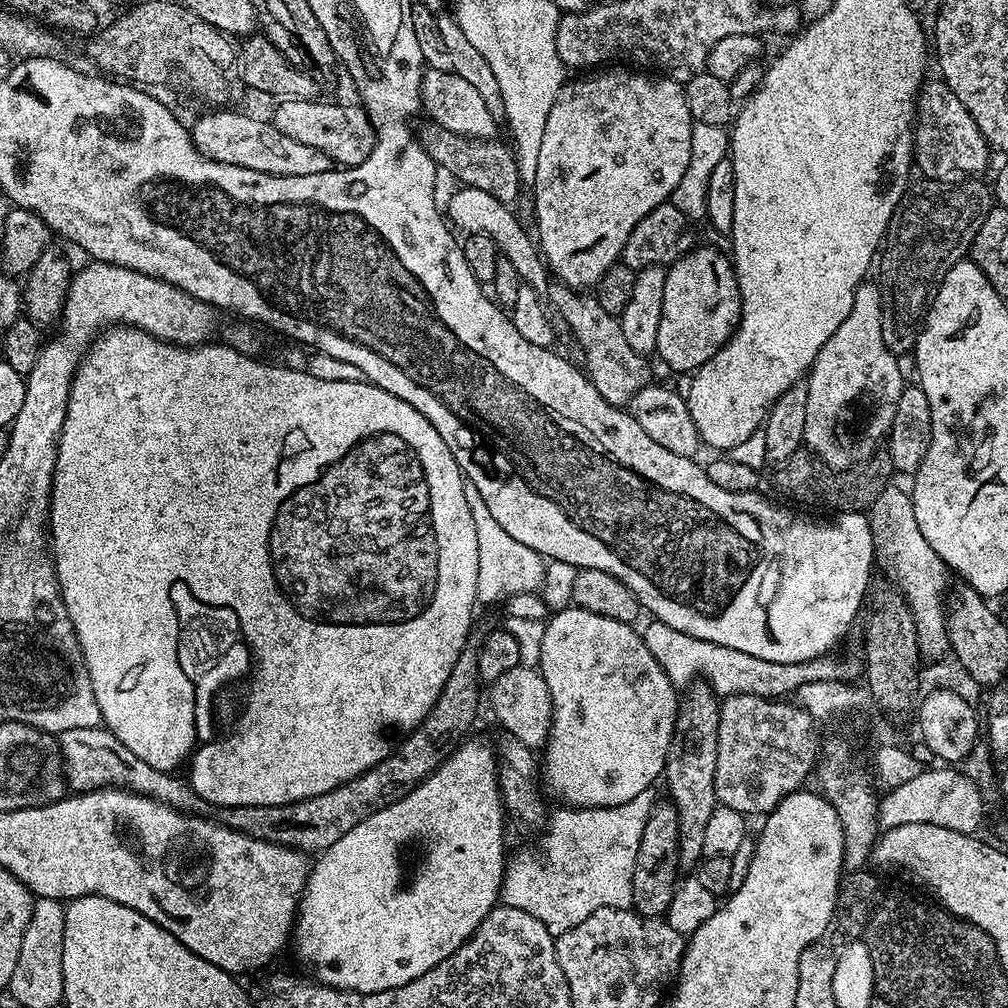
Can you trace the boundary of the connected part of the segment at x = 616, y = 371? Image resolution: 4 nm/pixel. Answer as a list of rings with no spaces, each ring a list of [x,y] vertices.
[[[559,282],[551,285],[547,299],[550,304],[552,300],[554,307],[552,304],[551,307],[569,323],[574,341],[576,340],[577,346],[584,351],[583,367],[586,369],[586,375],[600,391],[602,398],[617,406],[631,402],[636,392],[650,382],[647,364],[649,361],[639,356],[626,342],[619,319],[606,314],[606,310],[602,310],[602,306],[596,301],[595,295],[585,294]]]

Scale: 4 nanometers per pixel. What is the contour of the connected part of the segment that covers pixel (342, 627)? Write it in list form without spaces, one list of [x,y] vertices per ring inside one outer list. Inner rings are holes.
[[[109,326],[97,335],[88,346],[88,351],[80,357],[80,364],[72,379],[68,394],[66,416],[62,422],[60,441],[56,447],[56,465],[52,479],[52,503],[48,509],[50,525],[50,552],[56,565],[56,581],[60,584],[60,593],[64,599],[66,610],[70,614],[70,622],[74,622],[74,630],[78,642],[82,646],[82,654],[86,662],[86,670],[90,674],[90,686],[94,686],[94,694],[98,698],[98,710],[103,727],[108,728],[122,742],[122,746],[134,750],[142,762],[150,762],[163,772],[172,772],[175,764],[196,744],[196,716],[204,716],[209,712],[220,724],[228,724],[236,716],[236,725],[232,732],[223,732],[218,725],[212,724],[205,734],[204,744],[192,756],[192,791],[196,792],[209,805],[221,808],[234,806],[278,806],[298,802],[306,798],[314,798],[318,794],[326,794],[326,790],[334,790],[350,778],[378,766],[398,741],[413,732],[430,714],[434,702],[438,702],[438,694],[446,686],[446,678],[450,678],[450,670],[454,670],[454,662],[458,662],[458,654],[469,643],[468,627],[472,624],[472,611],[478,608],[476,587],[478,586],[478,539],[475,533],[474,520],[466,504],[463,489],[466,477],[461,472],[454,454],[450,454],[450,446],[442,442],[442,434],[414,410],[402,398],[376,387],[371,382],[332,382],[314,378],[307,370],[289,368],[276,364],[263,364],[264,360],[255,356],[244,356],[225,342],[209,342],[195,346],[174,344],[167,340],[159,340],[140,328],[131,326]],[[240,632],[252,651],[252,660],[256,669],[252,672],[252,685],[244,696],[244,705],[236,712],[236,679],[240,676],[240,668],[235,660],[240,656]]]

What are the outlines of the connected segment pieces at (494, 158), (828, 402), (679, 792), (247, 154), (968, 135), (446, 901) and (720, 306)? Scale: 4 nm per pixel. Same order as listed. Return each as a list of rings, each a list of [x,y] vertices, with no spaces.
[[[428,122],[424,128],[424,136],[422,132],[422,140],[427,145],[428,153],[436,161],[441,169],[444,168],[452,176],[457,176],[461,185],[468,185],[470,187],[477,187],[478,190],[486,190],[487,193],[506,205],[515,205],[515,200],[520,196],[520,188],[522,189],[522,181],[520,179],[520,171],[516,165],[516,153],[507,143],[506,145],[500,141],[500,138],[493,138],[491,140],[470,140],[463,136],[456,136],[453,132],[442,131],[439,124],[435,122]]]
[[[868,283],[858,285],[846,322],[818,350],[806,376],[809,393],[803,443],[821,464],[838,472],[858,468],[876,455],[887,441],[898,398],[902,398],[906,387],[898,365],[884,358],[880,285]]]
[[[706,682],[695,683],[686,695],[686,700],[683,699],[677,709],[676,733],[667,754],[663,777],[668,786],[669,799],[678,810],[680,869],[690,872],[703,859],[706,825],[718,806],[714,774],[717,772],[720,702]]]
[[[228,110],[208,111],[212,112],[198,117],[190,131],[197,150],[212,160],[275,176],[305,176],[333,171],[332,160],[322,154],[322,150],[314,150],[314,146],[302,146],[302,142],[286,138],[286,134],[282,134],[282,130],[275,128],[267,119],[243,116],[240,112],[224,112]]]
[[[935,79],[927,81],[926,90],[918,97],[918,123],[912,142],[915,167],[917,164],[927,179],[941,182],[951,181],[955,172],[964,178],[979,177],[988,168],[989,142],[978,122],[970,118],[970,110],[958,102],[958,94],[943,79]]]
[[[465,739],[455,752],[440,763],[435,772],[431,772],[417,788],[410,790],[410,794],[370,814],[370,818],[358,822],[354,830],[342,834],[342,838],[338,838],[334,846],[330,846],[315,857],[308,873],[308,884],[300,896],[300,907],[296,914],[290,944],[293,949],[296,947],[297,958],[306,967],[316,971],[315,979],[319,983],[361,994],[385,992],[398,986],[406,986],[406,982],[414,982],[414,978],[422,978],[426,970],[434,970],[438,962],[450,958],[450,954],[454,954],[454,950],[461,948],[472,937],[474,930],[478,930],[482,918],[486,918],[486,914],[490,914],[490,910],[497,907],[506,863],[506,851],[504,852],[506,813],[498,783],[498,757],[491,743],[483,744],[480,740],[472,739]]]
[[[696,246],[666,268],[666,286],[662,290],[662,322],[658,322],[655,355],[661,356],[676,372],[691,373],[701,368],[736,331],[740,324],[740,283],[727,251]]]

